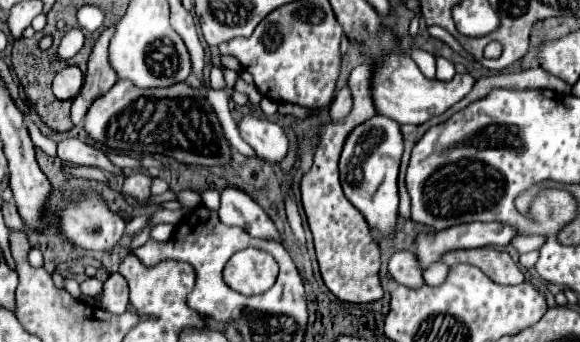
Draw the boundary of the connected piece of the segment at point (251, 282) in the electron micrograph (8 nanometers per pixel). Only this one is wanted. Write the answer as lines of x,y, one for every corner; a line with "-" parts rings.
244,249
236,253
224,267
226,285
242,295
260,295
274,285
278,277
278,265
267,252

